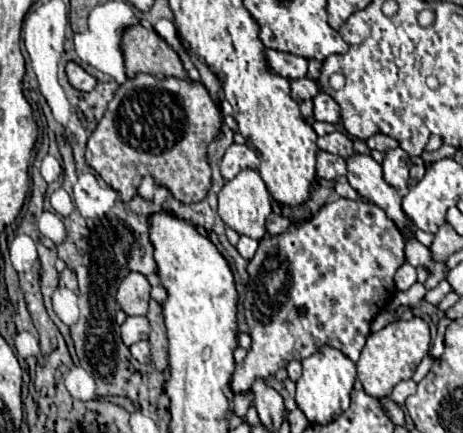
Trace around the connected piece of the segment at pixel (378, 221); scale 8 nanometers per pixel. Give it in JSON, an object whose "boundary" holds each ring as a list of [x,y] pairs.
{"boundary":[[[334,198],[326,202],[310,220],[290,232],[266,236],[254,258],[248,262],[248,284],[244,296],[244,316],[252,336],[252,348],[232,376],[232,392],[246,392],[258,378],[268,378],[292,360],[304,360],[322,346],[332,346],[346,354],[352,362],[358,360],[370,322],[388,304],[390,292],[382,280],[392,280],[394,272],[404,264],[404,236],[392,224],[382,208],[364,200]]]}

